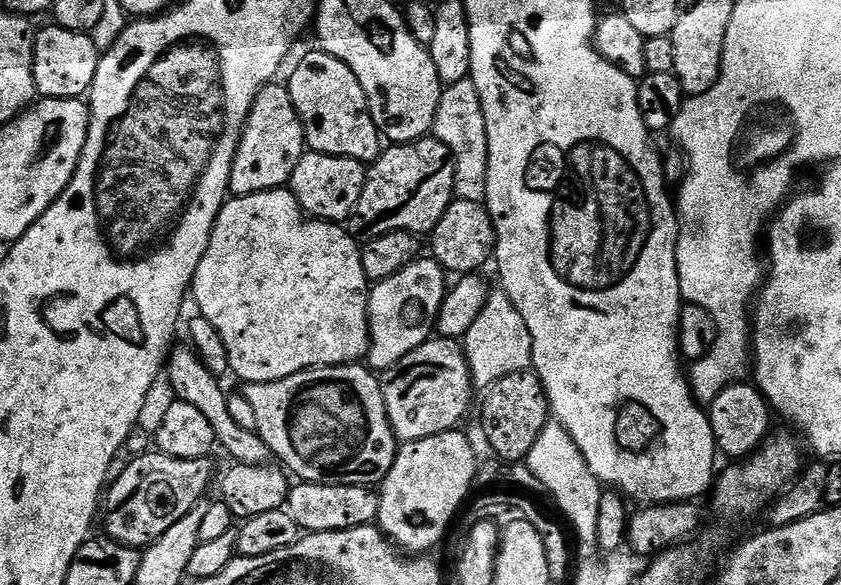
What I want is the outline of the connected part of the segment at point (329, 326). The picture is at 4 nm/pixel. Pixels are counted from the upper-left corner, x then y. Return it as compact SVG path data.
M287 187L271 188L268 192L229 199L218 214L216 229L212 231L208 249L198 266L196 276L192 279L191 299L196 299L196 304L200 307L197 308L199 315L205 316L210 322L210 326L214 326L214 330L218 330L218 334L222 334L222 342L226 342L226 354L231 375L233 377L236 375L244 384L269 384L275 380L305 372L308 368L335 368L337 364L354 364L363 361L368 355L370 281L362 270L361 245L354 239L347 227L326 220L305 218L305 216L304 209L300 207L300 203L296 201L294 194Z

